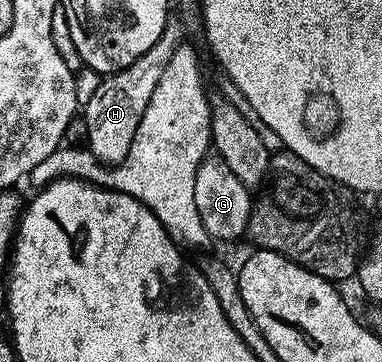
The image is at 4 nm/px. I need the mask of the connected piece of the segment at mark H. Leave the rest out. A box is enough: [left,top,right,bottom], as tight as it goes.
[82,17,183,165]

